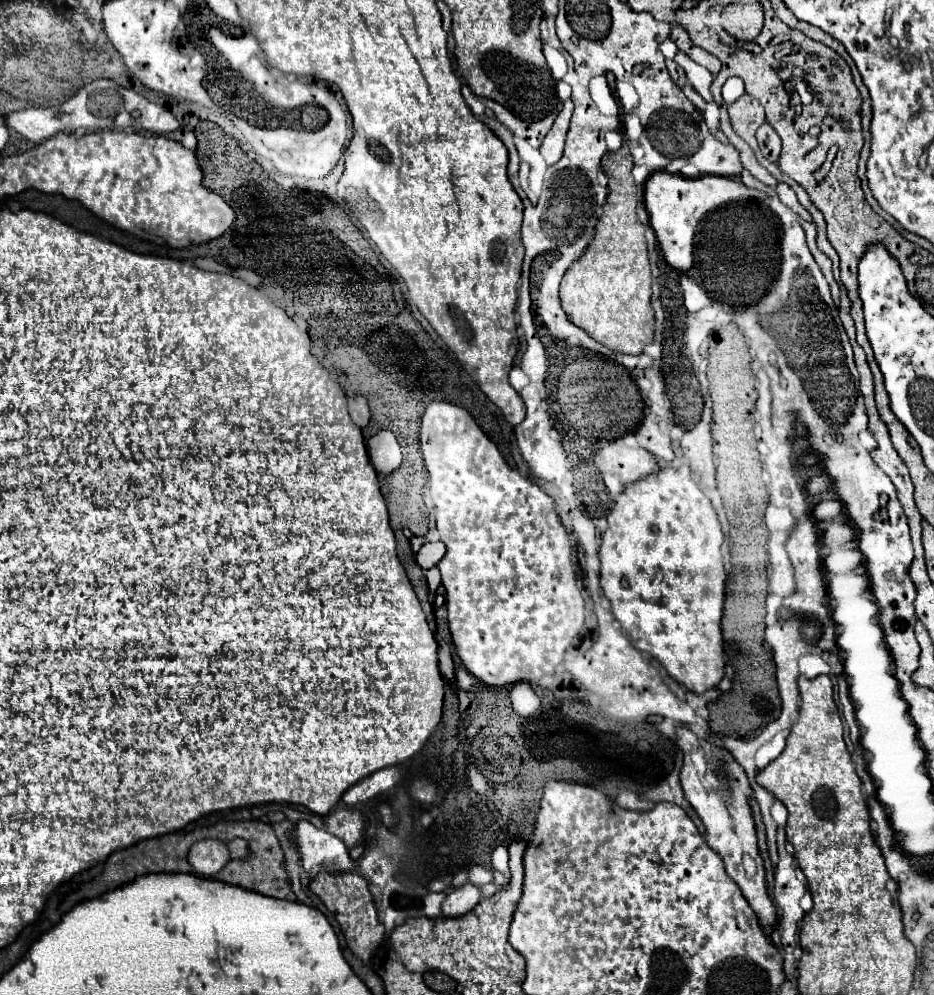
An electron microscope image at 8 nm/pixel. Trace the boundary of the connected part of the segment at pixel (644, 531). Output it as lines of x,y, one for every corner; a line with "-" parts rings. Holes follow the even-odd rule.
680,466
678,470
666,468
656,476
646,476
626,486
624,494
616,498
608,514
608,528
602,534
600,584
610,600
614,618
622,624
634,648
658,660
676,682
684,684
694,694
716,688
724,676
726,662
720,620
728,572
720,554
722,544
724,532
716,510
692,480
688,466
-
622,578
630,582
630,588
622,588

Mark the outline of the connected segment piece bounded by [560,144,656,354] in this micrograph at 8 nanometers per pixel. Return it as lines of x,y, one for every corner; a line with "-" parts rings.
624,144
618,152
608,152
602,158
602,168
606,176
610,178
608,188
610,194
604,204
604,214
596,224
596,236
588,250
568,268
566,276
562,278
560,284
560,298
562,298
562,308
568,314
568,318
586,330
594,340
600,344
622,352
622,354
642,354
644,346
654,340
654,310
650,304
650,260
648,260
648,248
646,248
646,238
644,238
644,226
636,218
636,204
638,204
638,190
632,178
632,154
628,144

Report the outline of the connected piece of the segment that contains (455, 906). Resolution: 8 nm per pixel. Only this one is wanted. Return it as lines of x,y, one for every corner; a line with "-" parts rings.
466,882
464,886
450,890
450,894
442,904
442,912
446,916
462,916
470,912
478,902
480,902
480,888
474,886
472,882

